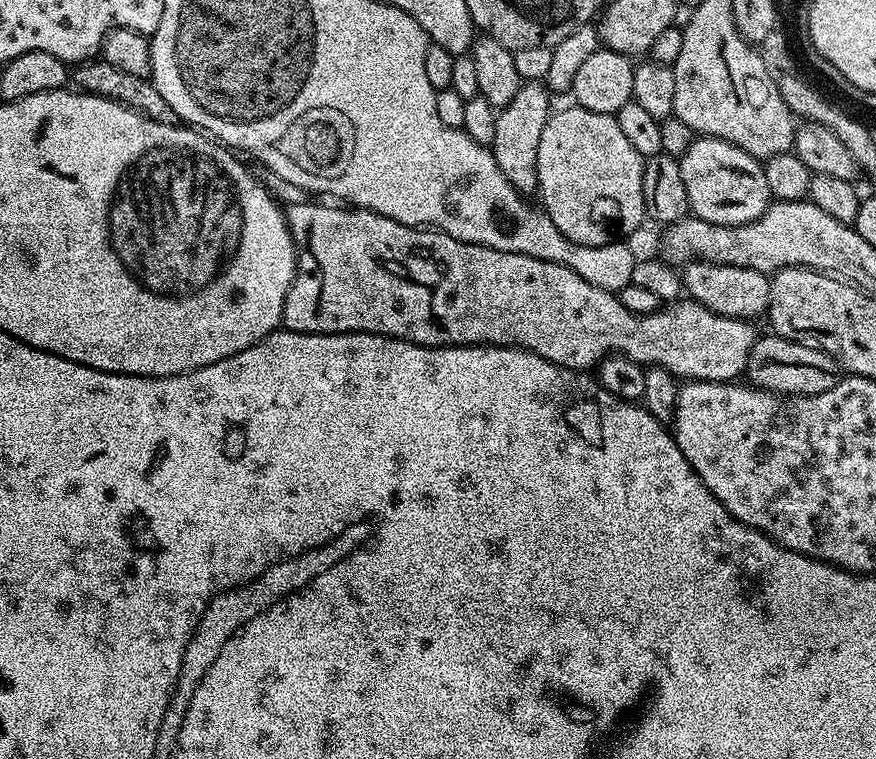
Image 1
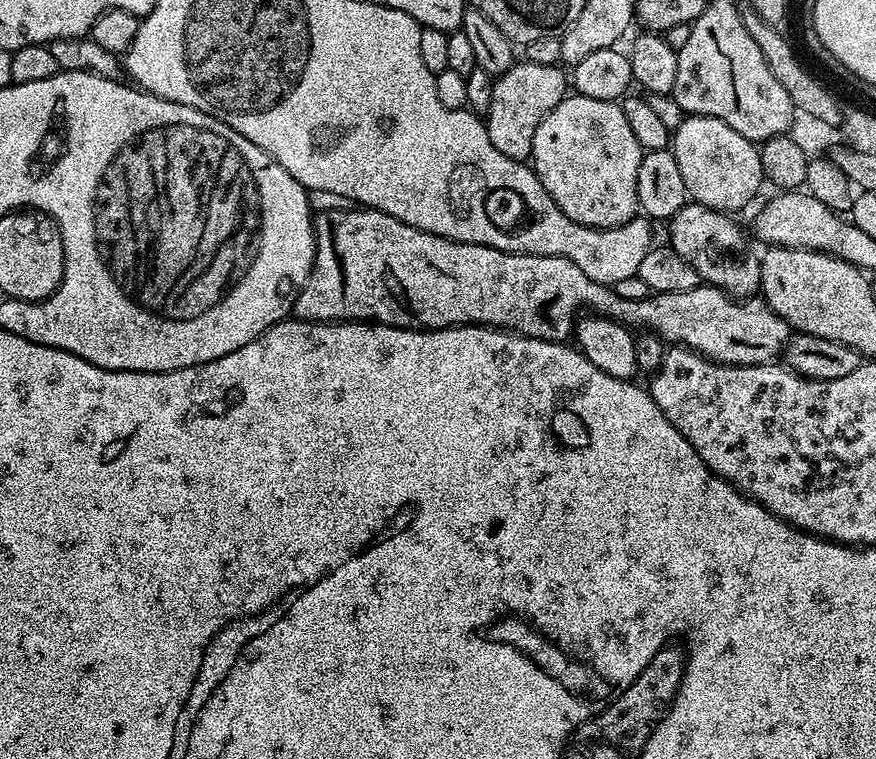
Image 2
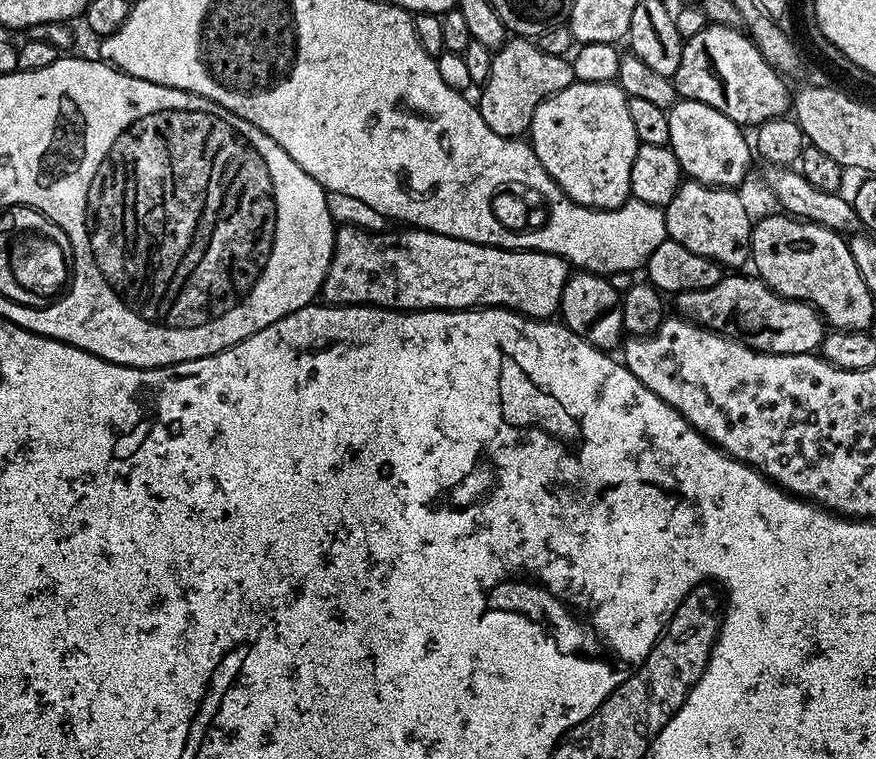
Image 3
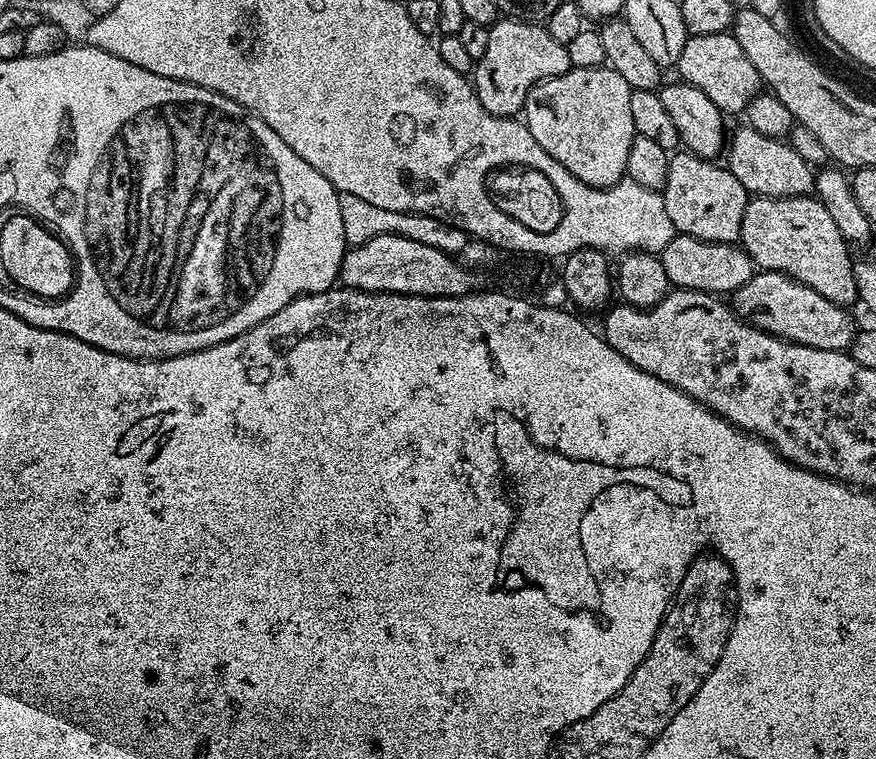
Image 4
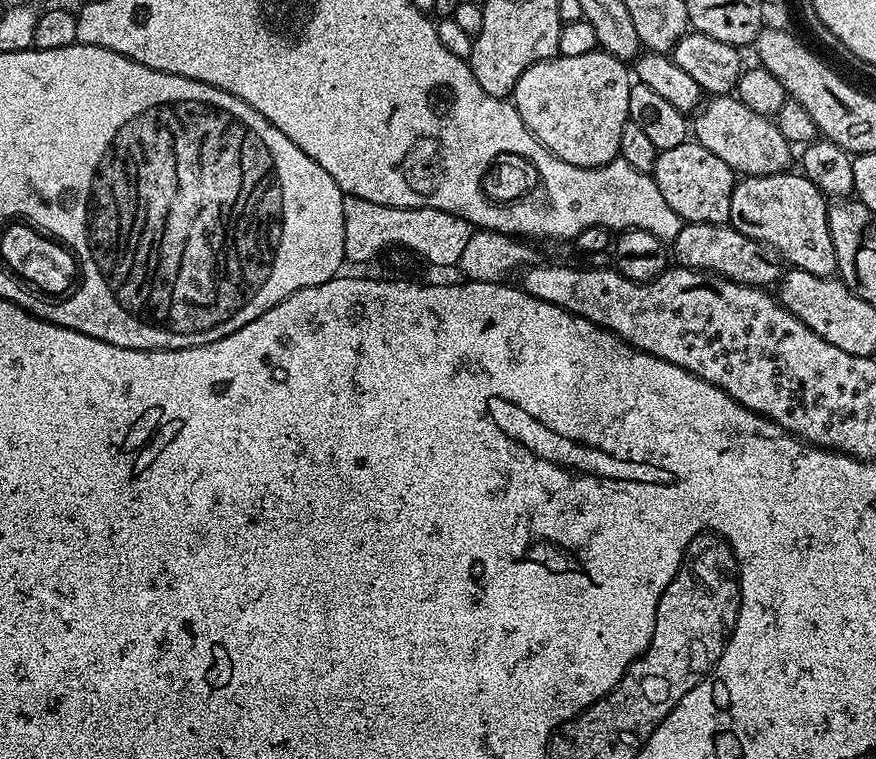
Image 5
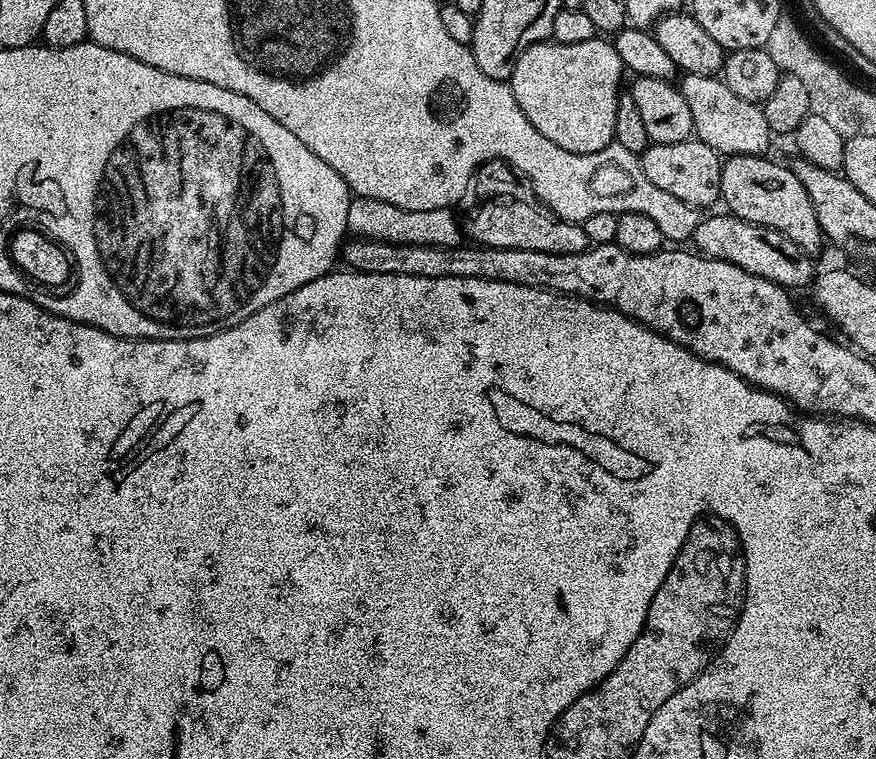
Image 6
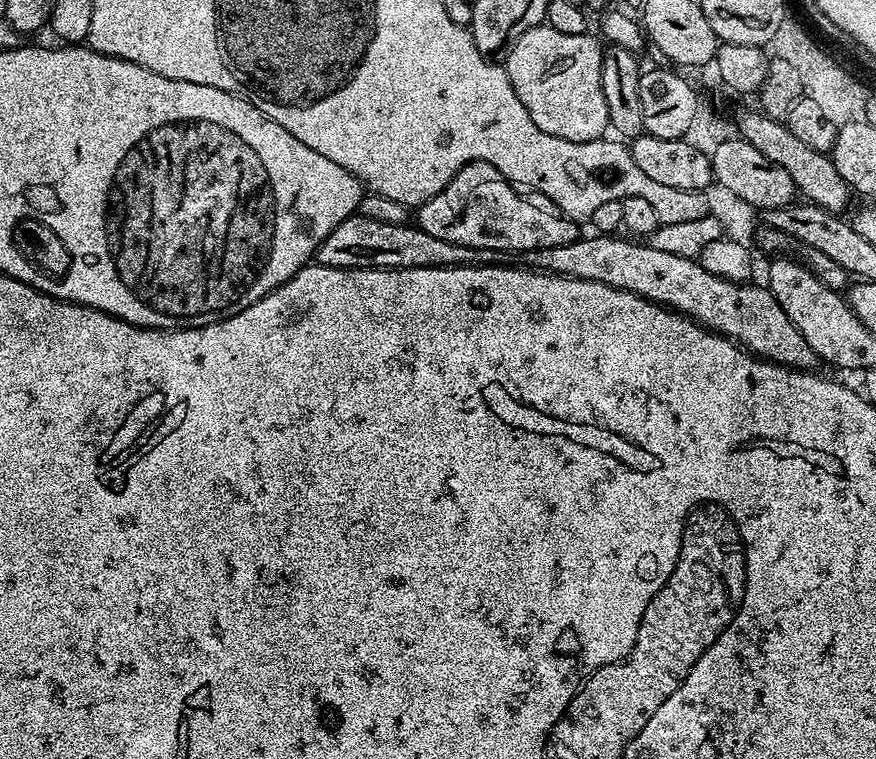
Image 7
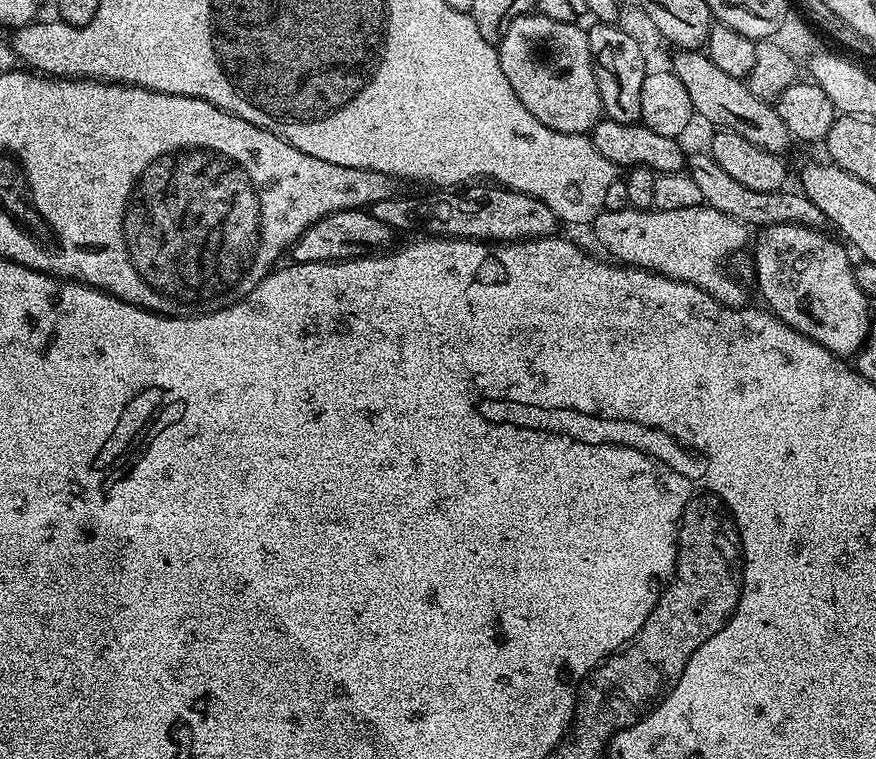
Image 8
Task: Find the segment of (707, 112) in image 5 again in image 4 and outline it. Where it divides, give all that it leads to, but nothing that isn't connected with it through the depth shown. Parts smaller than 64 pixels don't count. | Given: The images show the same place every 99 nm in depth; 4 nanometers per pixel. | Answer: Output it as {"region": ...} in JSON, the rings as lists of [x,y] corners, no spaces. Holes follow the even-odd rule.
{"region":[[[741,126],[732,136],[729,137],[726,146],[726,166],[741,182],[743,188],[752,196],[766,197],[798,197],[811,195],[815,191],[815,173],[813,167],[808,165],[796,150],[792,148],[791,143],[783,139],[772,139],[768,135],[759,134],[759,132],[747,126]]]}

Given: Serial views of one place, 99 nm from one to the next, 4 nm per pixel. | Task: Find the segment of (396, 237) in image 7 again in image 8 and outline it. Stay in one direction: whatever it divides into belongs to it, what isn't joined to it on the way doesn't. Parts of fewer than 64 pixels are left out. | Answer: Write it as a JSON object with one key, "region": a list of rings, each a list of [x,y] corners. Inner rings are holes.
{"region":[[[355,208],[326,214],[292,243],[290,260],[294,264],[334,264],[341,260],[359,260],[369,254],[379,254],[393,247],[394,233],[386,222],[378,222],[371,211]]]}

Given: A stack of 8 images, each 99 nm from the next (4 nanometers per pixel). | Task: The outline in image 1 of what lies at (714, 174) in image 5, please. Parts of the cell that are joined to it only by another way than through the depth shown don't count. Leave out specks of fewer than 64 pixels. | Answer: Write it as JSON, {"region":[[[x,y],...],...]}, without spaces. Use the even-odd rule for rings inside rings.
{"region":[[[690,260],[683,265],[682,281],[683,291],[714,314],[755,321],[756,316],[763,317],[768,311],[772,282],[767,272],[759,272],[746,266],[712,264],[708,260]]]}

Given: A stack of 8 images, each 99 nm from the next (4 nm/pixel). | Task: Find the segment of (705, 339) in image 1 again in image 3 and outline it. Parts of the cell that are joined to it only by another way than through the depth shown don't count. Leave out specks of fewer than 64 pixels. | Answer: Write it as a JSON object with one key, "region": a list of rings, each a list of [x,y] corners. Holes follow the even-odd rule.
{"region":[[[340,226],[336,229],[336,241],[334,242],[334,254],[330,262],[330,270],[324,279],[322,296],[330,304],[373,304],[375,308],[395,308],[405,312],[421,312],[431,308],[445,308],[446,310],[458,310],[459,308],[509,308],[512,312],[518,312],[521,316],[527,316],[533,320],[547,320],[557,315],[562,298],[562,286],[566,286],[570,275],[570,265],[568,261],[554,254],[545,252],[525,252],[523,250],[513,250],[511,248],[491,248],[485,244],[475,244],[466,242],[458,238],[450,238],[442,234],[426,232],[411,226],[405,227],[404,232],[369,232],[366,229]],[[728,274],[709,289],[682,292],[675,297],[675,311],[683,319],[722,332],[732,340],[741,340],[747,348],[770,354],[815,353],[824,341],[823,316],[807,300],[786,300],[767,288],[755,275]]]}

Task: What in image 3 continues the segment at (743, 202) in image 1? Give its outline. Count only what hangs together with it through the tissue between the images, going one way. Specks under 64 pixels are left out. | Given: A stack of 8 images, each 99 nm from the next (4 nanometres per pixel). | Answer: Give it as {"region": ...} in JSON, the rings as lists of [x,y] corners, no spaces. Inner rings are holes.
{"region":[[[677,99],[675,106],[667,109],[670,122],[668,147],[678,158],[681,173],[687,179],[697,180],[715,188],[735,189],[744,180],[748,167],[754,161],[754,148],[744,137],[745,129],[726,114],[706,106],[706,102]]]}

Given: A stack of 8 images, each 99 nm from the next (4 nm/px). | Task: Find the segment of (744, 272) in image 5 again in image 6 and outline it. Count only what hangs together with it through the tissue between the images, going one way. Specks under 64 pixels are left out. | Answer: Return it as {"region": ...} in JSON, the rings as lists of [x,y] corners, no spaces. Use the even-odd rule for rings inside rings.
{"region":[[[729,212],[721,213],[703,217],[695,228],[692,242],[697,251],[714,260],[729,261],[748,273],[758,274],[759,277],[781,284],[789,290],[811,285],[816,269],[814,270],[813,257],[809,253],[802,251],[796,243],[790,242],[778,231],[748,223]]]}

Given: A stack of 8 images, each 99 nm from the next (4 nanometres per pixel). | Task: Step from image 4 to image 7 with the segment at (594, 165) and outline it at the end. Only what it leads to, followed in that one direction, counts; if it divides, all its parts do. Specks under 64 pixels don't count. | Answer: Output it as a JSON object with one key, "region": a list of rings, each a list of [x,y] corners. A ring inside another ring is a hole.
{"region":[[[547,26],[531,28],[512,41],[506,52],[508,60],[503,61],[510,86],[514,86],[514,94],[526,106],[534,126],[554,134],[554,138],[566,138],[566,142],[599,140],[610,128],[606,94],[602,94],[604,48],[593,36],[562,34]]]}

